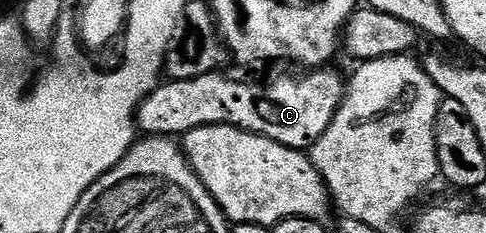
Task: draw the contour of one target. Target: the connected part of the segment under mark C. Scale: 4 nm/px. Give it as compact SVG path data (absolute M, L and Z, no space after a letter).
M317 67L312 71L301 71L298 77L277 77L266 89L260 89L257 85L248 85L245 81L232 81L225 71L214 71L207 75L199 75L199 79L166 80L158 84L137 108L135 120L140 132L151 137L177 135L173 133L184 135L204 125L230 124L239 129L246 129L248 133L269 137L292 149L309 151L327 131L327 127L331 127L331 119L335 119L339 111L341 101L345 98L346 88L346 78L344 76L341 78L333 67Z

